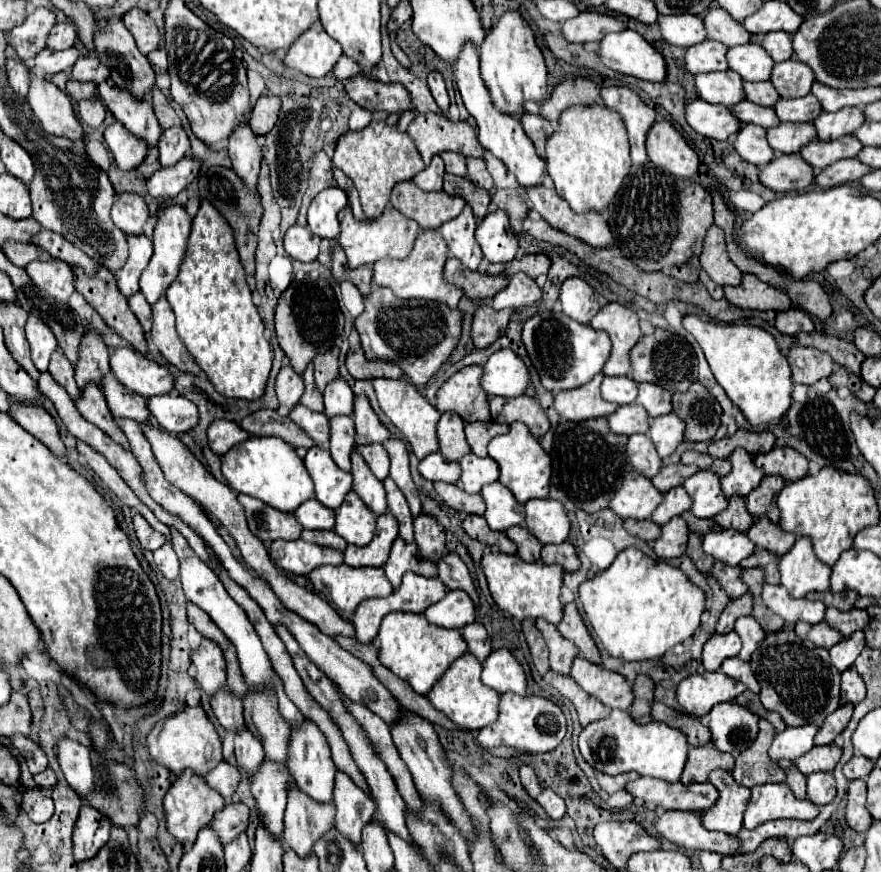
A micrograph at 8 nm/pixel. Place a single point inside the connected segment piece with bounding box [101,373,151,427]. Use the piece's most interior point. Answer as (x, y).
(124, 404)

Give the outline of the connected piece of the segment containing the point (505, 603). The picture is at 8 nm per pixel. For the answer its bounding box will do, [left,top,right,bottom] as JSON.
[481,551,563,625]

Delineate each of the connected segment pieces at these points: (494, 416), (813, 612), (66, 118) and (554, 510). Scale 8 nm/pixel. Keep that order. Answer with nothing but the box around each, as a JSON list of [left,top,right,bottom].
[[489,395,549,439],[761,585,825,625],[27,73,83,141],[525,499,569,545]]

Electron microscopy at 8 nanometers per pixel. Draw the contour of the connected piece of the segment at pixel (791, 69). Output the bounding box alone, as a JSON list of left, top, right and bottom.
[769,59,815,99]

